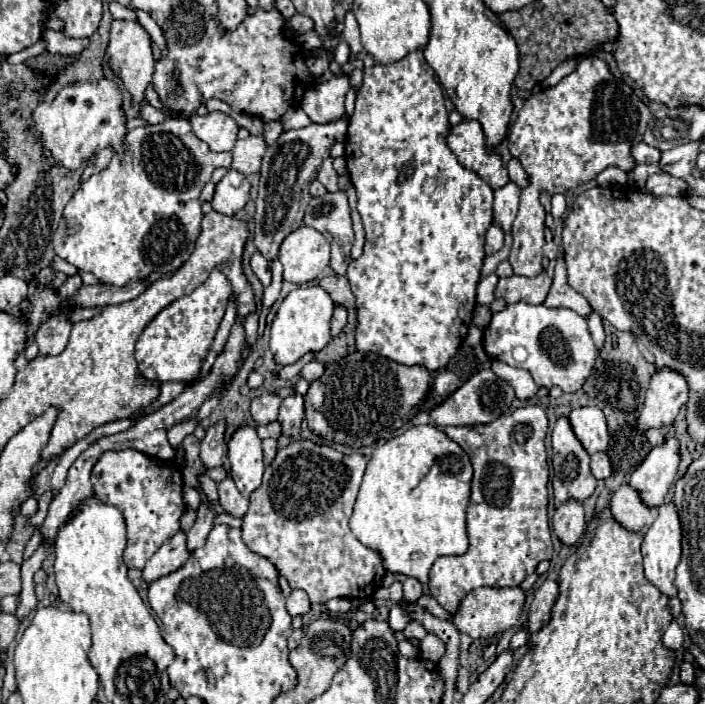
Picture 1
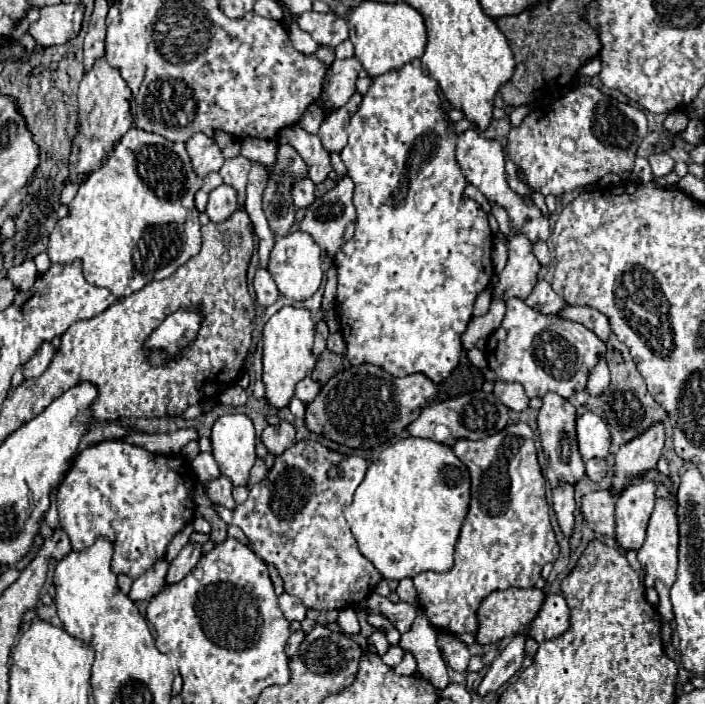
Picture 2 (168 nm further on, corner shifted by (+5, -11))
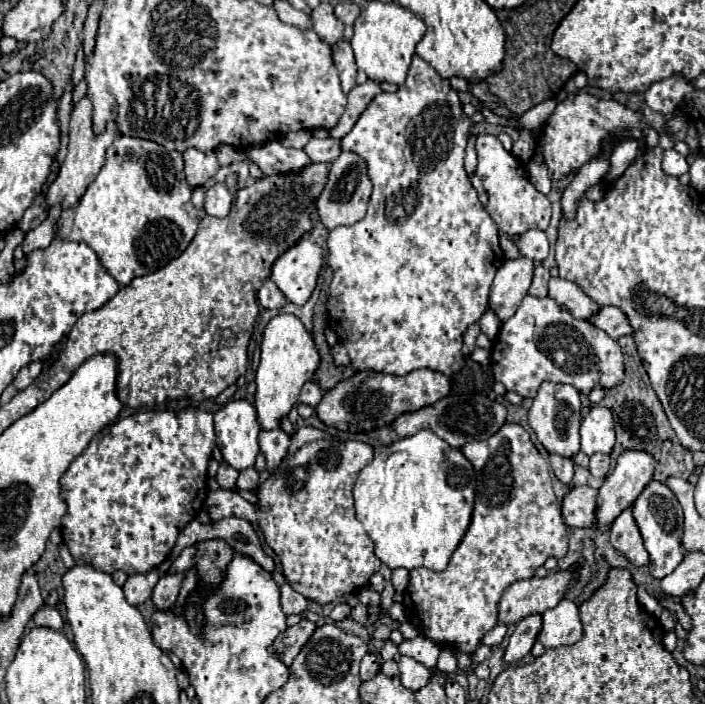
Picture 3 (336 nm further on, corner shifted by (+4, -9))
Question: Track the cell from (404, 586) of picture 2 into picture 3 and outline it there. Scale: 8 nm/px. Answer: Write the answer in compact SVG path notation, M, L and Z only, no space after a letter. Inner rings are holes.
M404 568L392 570L392 584L394 584L394 588L396 588L398 592L402 592L402 590L408 586L408 578L410 578L408 570L404 570Z

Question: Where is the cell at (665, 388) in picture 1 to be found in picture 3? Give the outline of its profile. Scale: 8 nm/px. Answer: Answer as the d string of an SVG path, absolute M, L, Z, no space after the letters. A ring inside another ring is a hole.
M624 450L616 462L614 472L610 472L610 476L604 478L604 484L598 490L598 508L596 508L596 524L594 528L598 528L600 532L610 530L610 524L628 508L632 506L632 502L636 500L636 496L640 494L640 490L644 490L644 486L652 480L654 474L654 458L646 452L638 452L638 450Z

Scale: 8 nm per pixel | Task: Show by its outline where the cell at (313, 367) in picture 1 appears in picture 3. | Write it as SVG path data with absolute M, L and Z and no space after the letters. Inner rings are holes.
M306 382L306 384L304 384L304 388L302 388L302 392L300 392L298 402L300 402L300 404L308 404L308 406L316 408L316 406L318 406L318 402L320 402L320 398L322 398L322 390L320 390L314 382Z

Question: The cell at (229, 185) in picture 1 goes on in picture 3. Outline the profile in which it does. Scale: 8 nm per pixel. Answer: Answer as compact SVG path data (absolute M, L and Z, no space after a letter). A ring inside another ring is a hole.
M214 184L212 188L206 190L206 200L204 200L206 214L224 218L230 212L230 206L232 206L232 194L226 190L224 184Z

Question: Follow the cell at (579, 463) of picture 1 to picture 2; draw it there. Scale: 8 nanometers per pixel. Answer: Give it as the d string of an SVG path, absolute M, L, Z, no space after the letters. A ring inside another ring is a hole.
M547 392L547 396L543 396L543 406L539 410L537 426L539 426L541 446L543 446L543 452L547 458L547 480L551 484L551 488L557 488L561 482L577 484L585 476L585 464L583 464L581 454L577 450L575 408L567 400L563 400L561 396Z

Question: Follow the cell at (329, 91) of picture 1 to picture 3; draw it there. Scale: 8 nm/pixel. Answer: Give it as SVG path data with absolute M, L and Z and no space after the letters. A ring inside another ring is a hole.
M338 40L334 46L332 46L332 52L334 52L334 64L340 72L340 82L342 82L342 90L344 94L348 94L354 84L356 84L356 62L352 58L352 48L350 48L350 42L348 40Z

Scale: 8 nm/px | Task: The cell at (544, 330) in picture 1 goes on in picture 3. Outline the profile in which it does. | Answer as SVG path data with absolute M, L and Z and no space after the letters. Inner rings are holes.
M526 296L516 310L516 314L506 320L500 328L498 338L492 342L492 370L494 378L506 386L508 392L516 392L522 398L534 398L544 380L572 384L580 392L590 394L592 388L614 388L624 380L624 354L616 340L612 340L604 330L596 328L588 320L574 318L568 310L560 308L550 296L536 298Z

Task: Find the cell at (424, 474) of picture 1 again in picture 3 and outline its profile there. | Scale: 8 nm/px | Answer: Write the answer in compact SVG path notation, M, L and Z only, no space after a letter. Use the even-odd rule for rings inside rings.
M420 430L414 436L400 438L380 450L378 456L358 474L354 484L356 518L364 524L368 536L376 544L376 556L394 568L430 568L442 572L448 566L452 552L458 548L468 530L474 510L474 468L470 460L456 448L448 446L430 430Z

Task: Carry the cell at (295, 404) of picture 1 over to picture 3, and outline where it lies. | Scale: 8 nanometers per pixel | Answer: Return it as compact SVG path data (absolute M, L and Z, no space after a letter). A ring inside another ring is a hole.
M276 428L276 430L262 430L260 436L258 436L258 442L260 442L260 452L264 454L266 458L266 470L270 474L274 474L282 462L282 458L286 456L288 452L288 446L290 446L290 436Z

